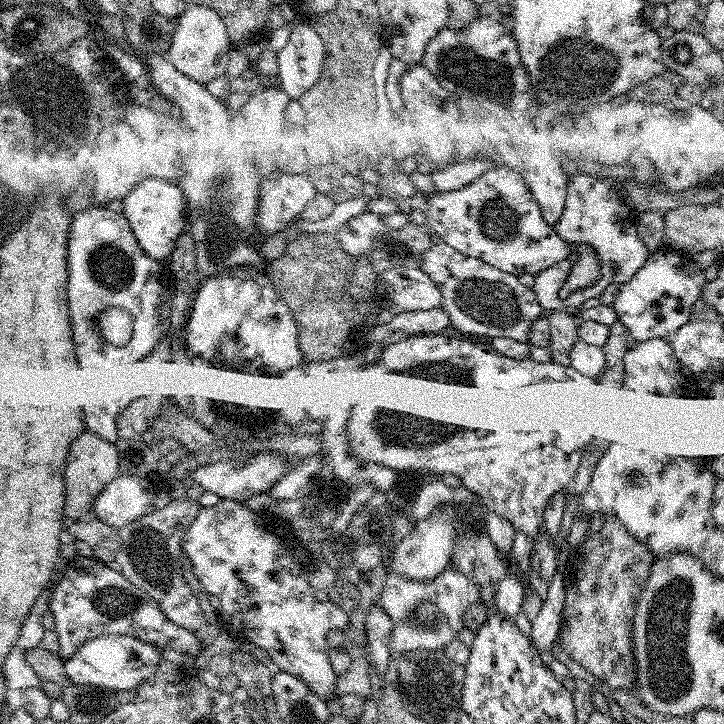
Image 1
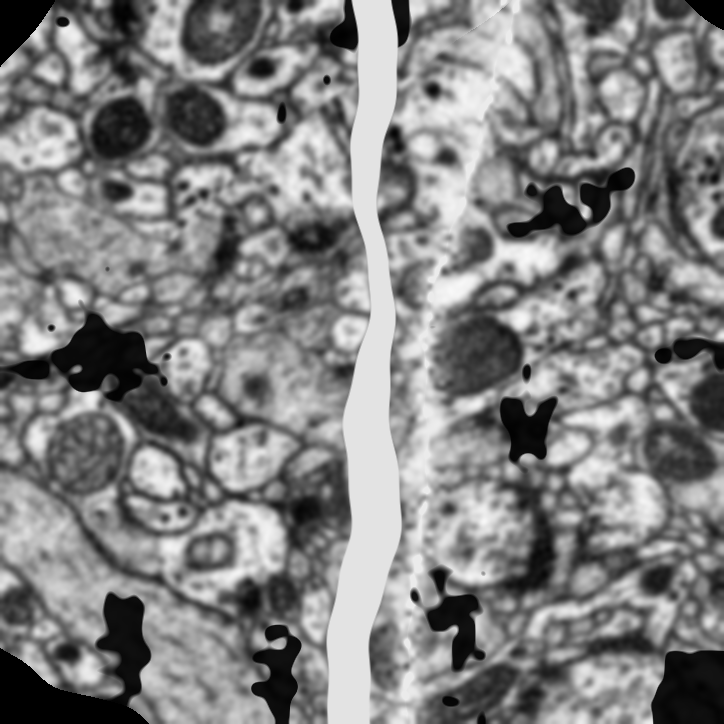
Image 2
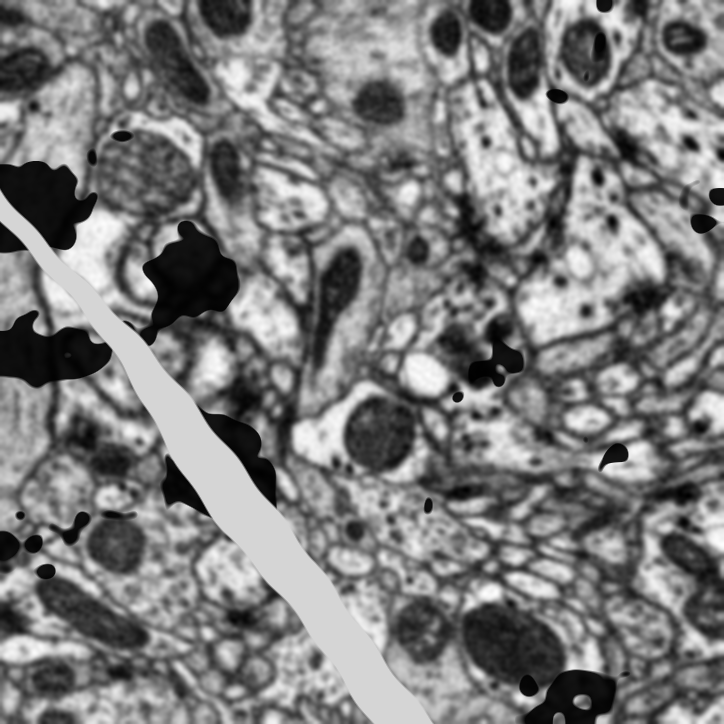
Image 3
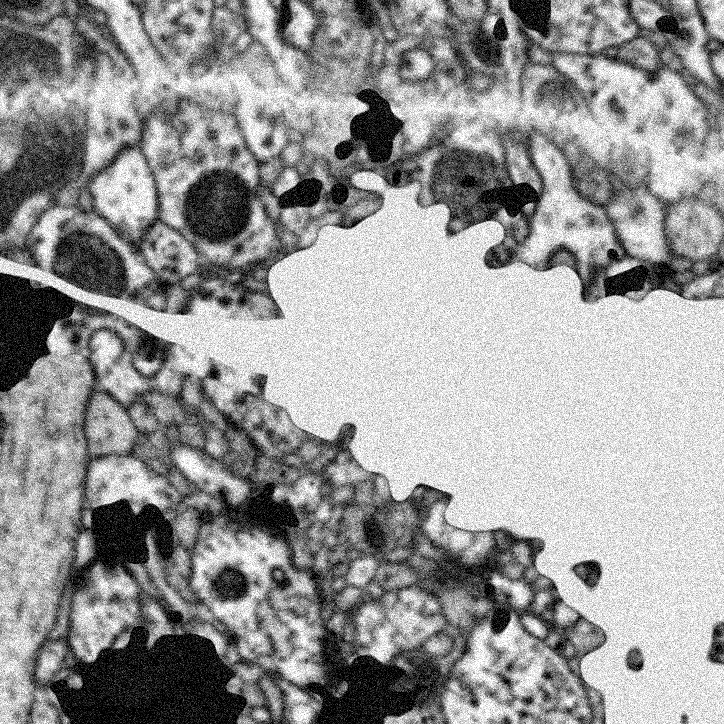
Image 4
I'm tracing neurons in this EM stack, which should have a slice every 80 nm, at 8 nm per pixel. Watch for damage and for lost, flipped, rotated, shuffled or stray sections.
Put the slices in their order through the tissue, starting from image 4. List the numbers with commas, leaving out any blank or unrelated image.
4, 1, 2, 3

